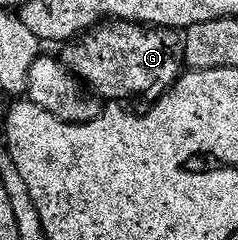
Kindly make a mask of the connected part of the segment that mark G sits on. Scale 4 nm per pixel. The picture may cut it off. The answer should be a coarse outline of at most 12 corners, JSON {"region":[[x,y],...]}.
{"region":[[110,20],[63,63],[109,102],[156,102],[183,75],[171,28]]}

